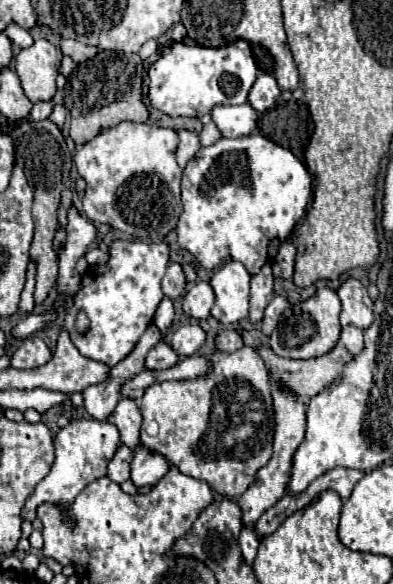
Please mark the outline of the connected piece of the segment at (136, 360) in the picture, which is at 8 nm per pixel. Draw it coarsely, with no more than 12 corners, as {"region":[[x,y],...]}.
{"region":[[151,323],[137,347],[105,381],[83,391],[85,409],[105,421],[121,399],[121,383],[143,371],[145,355],[163,339]]}

